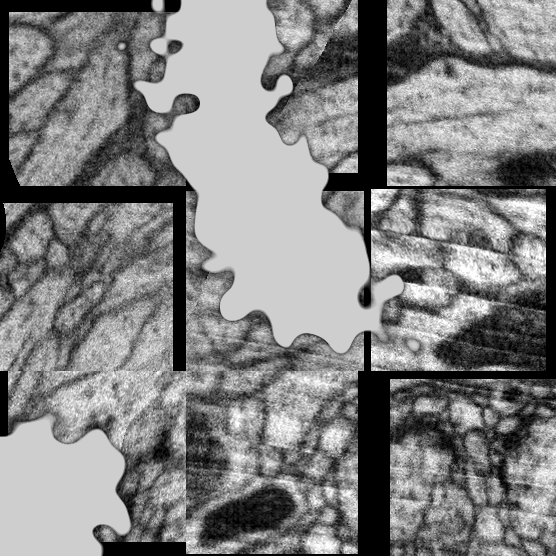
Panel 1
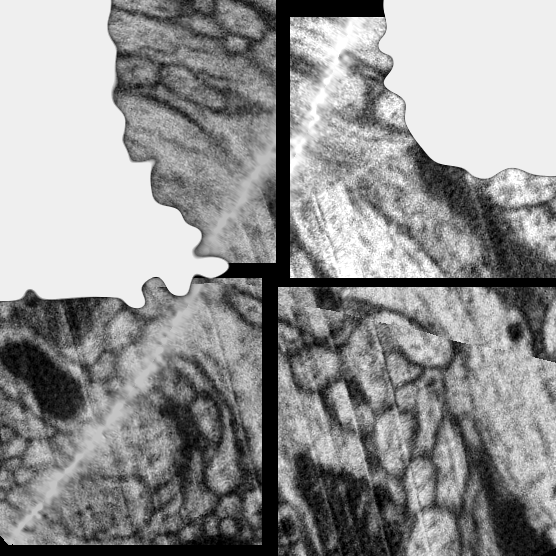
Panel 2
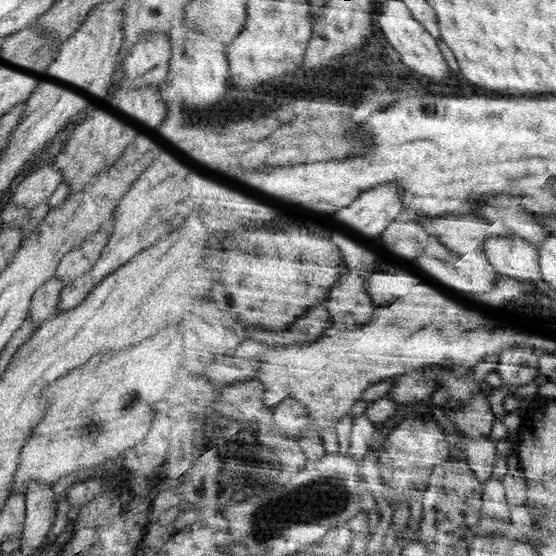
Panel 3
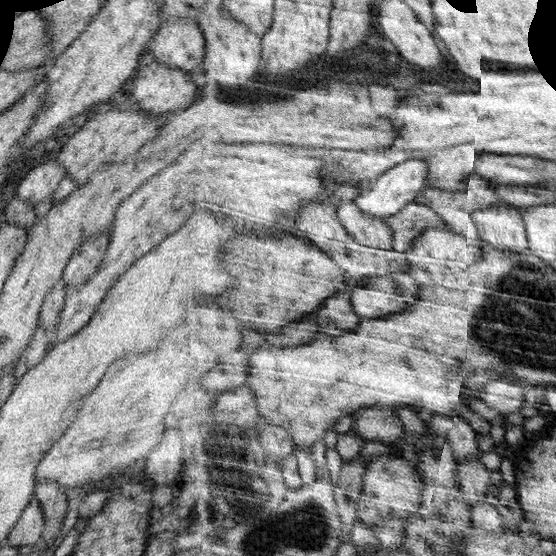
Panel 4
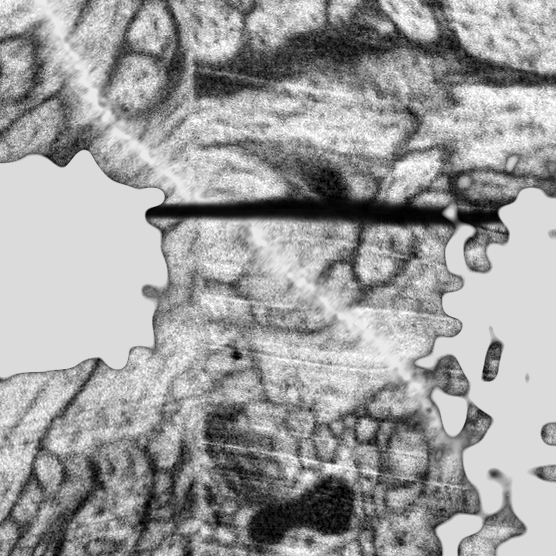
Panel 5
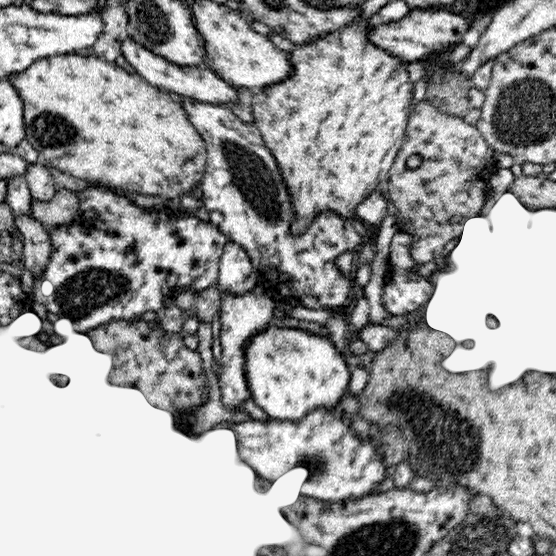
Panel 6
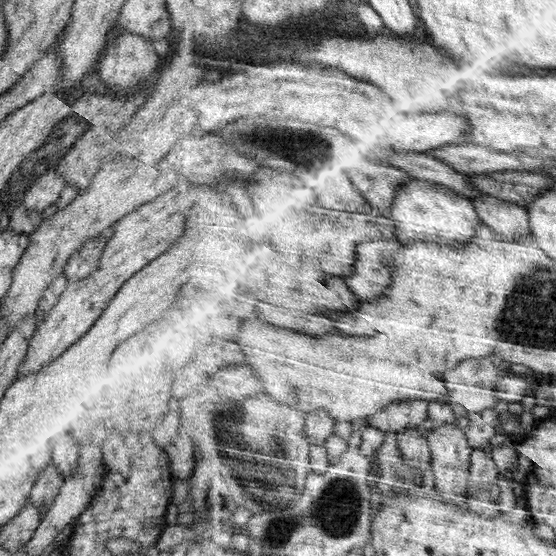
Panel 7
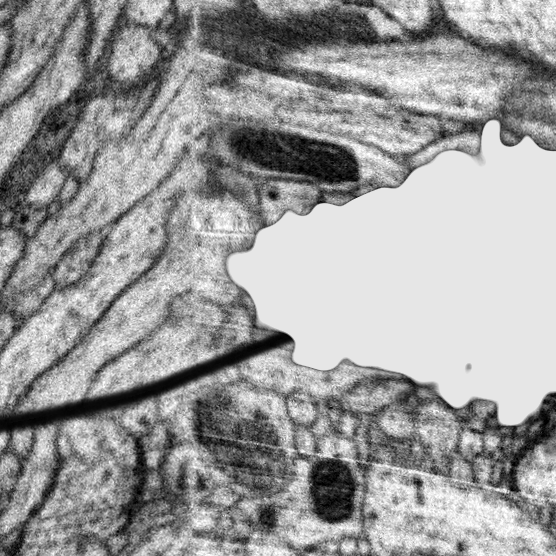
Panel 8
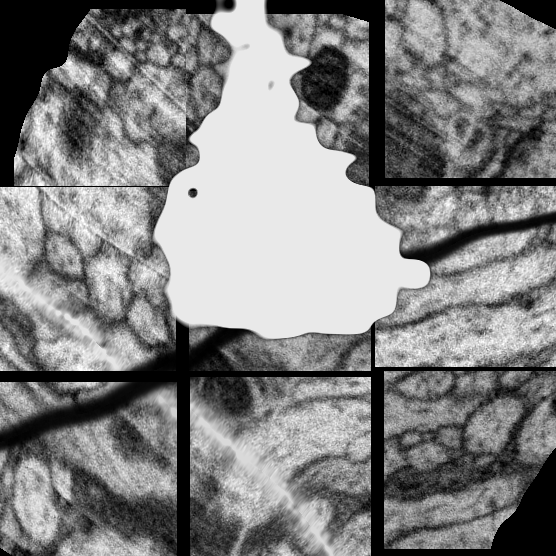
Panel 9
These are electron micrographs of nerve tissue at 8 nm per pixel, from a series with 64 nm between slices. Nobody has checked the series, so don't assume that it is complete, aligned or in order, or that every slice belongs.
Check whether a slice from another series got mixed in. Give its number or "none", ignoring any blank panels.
6

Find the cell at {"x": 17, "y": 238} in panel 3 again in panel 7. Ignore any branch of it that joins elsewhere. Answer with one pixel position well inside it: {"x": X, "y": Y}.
{"x": 3, "y": 252}

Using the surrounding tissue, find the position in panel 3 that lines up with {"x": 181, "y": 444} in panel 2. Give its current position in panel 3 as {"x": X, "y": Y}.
{"x": 424, "y": 420}

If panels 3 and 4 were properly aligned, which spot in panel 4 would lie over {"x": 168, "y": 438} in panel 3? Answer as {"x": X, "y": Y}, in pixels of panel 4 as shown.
{"x": 181, "y": 446}

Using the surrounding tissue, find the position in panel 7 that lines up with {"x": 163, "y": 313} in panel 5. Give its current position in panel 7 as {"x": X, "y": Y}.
{"x": 156, "y": 326}

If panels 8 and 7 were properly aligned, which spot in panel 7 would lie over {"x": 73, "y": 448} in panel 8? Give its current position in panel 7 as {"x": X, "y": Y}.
{"x": 113, "y": 457}

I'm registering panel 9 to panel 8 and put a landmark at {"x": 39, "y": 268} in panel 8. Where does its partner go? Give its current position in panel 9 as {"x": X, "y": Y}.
{"x": 462, "y": 394}

